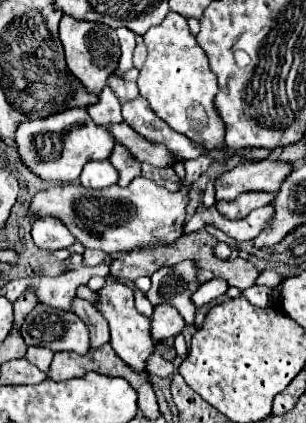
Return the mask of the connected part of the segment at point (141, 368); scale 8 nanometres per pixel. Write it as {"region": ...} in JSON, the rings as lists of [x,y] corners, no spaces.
{"region":[[[108,276],[106,286],[100,292],[96,292],[96,302],[98,302],[100,314],[110,324],[110,336],[112,336],[110,344],[112,344],[114,352],[118,354],[118,358],[124,360],[134,372],[146,372],[146,362],[148,362],[150,354],[154,352],[154,342],[150,336],[150,320],[134,308],[132,288],[120,284],[112,276]]]}

